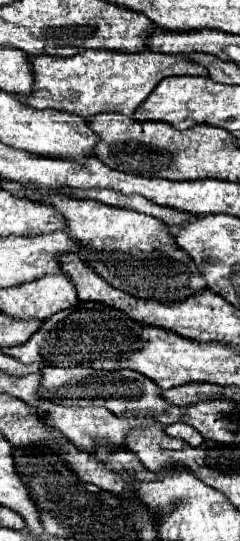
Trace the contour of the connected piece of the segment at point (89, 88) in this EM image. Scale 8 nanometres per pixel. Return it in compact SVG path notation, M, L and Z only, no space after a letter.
M85 50L77 56L31 56L35 86L31 94L17 96L31 108L53 108L61 112L71 112L81 118L89 118L97 112L119 112L131 116L141 102L151 94L151 90L167 76L207 76L207 70L195 62L183 60L173 54L137 52L121 54L107 50Z

